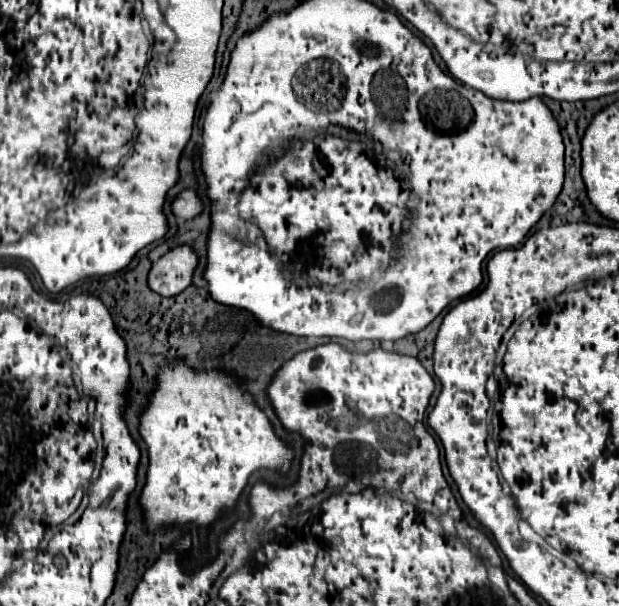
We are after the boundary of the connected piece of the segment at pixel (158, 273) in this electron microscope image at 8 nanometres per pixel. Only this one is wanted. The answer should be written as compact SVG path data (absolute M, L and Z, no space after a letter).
M176 246L166 252L148 272L148 286L160 296L176 296L192 282L198 258L190 246Z

